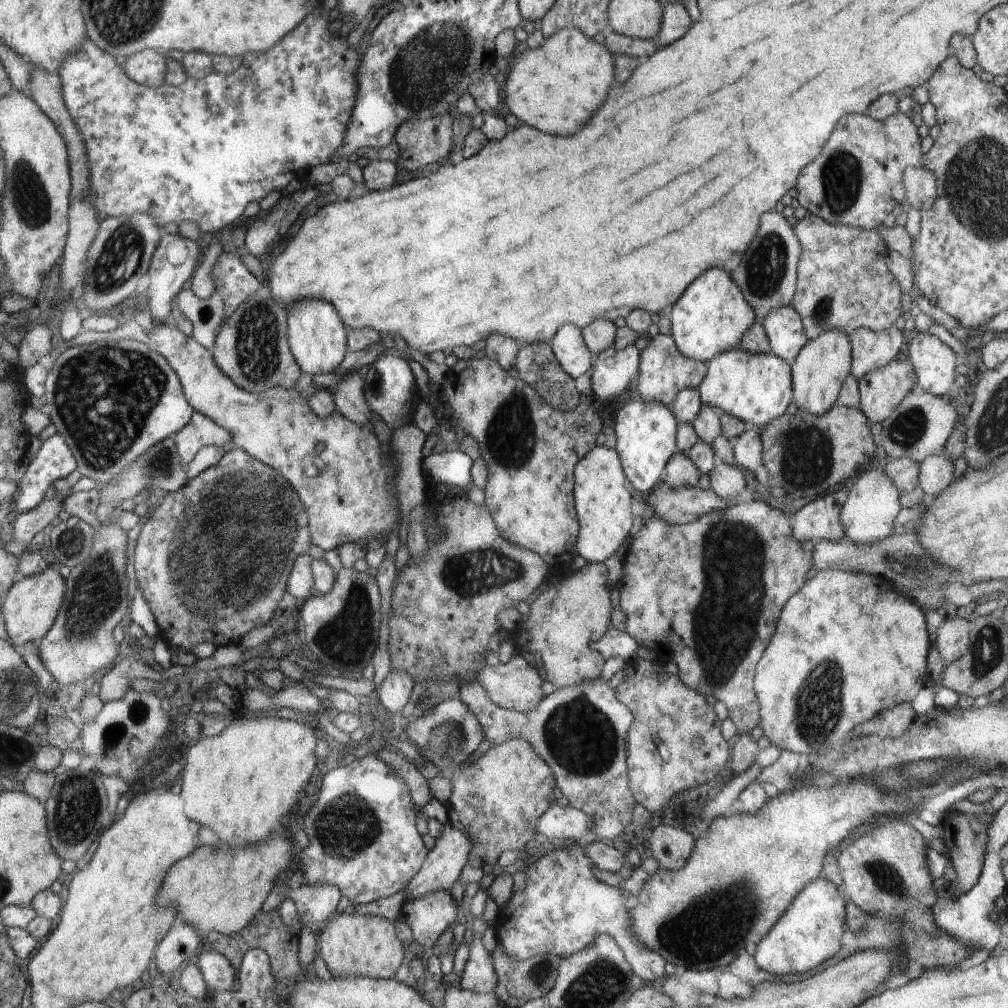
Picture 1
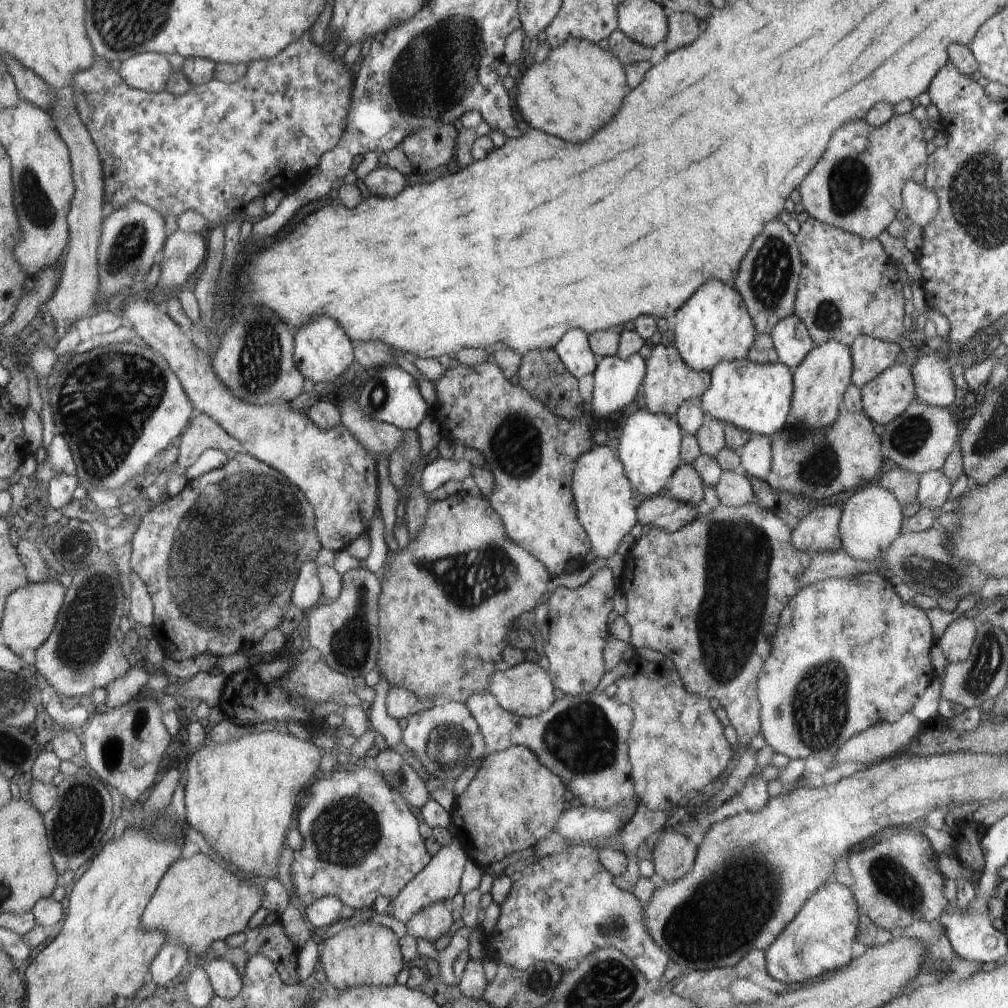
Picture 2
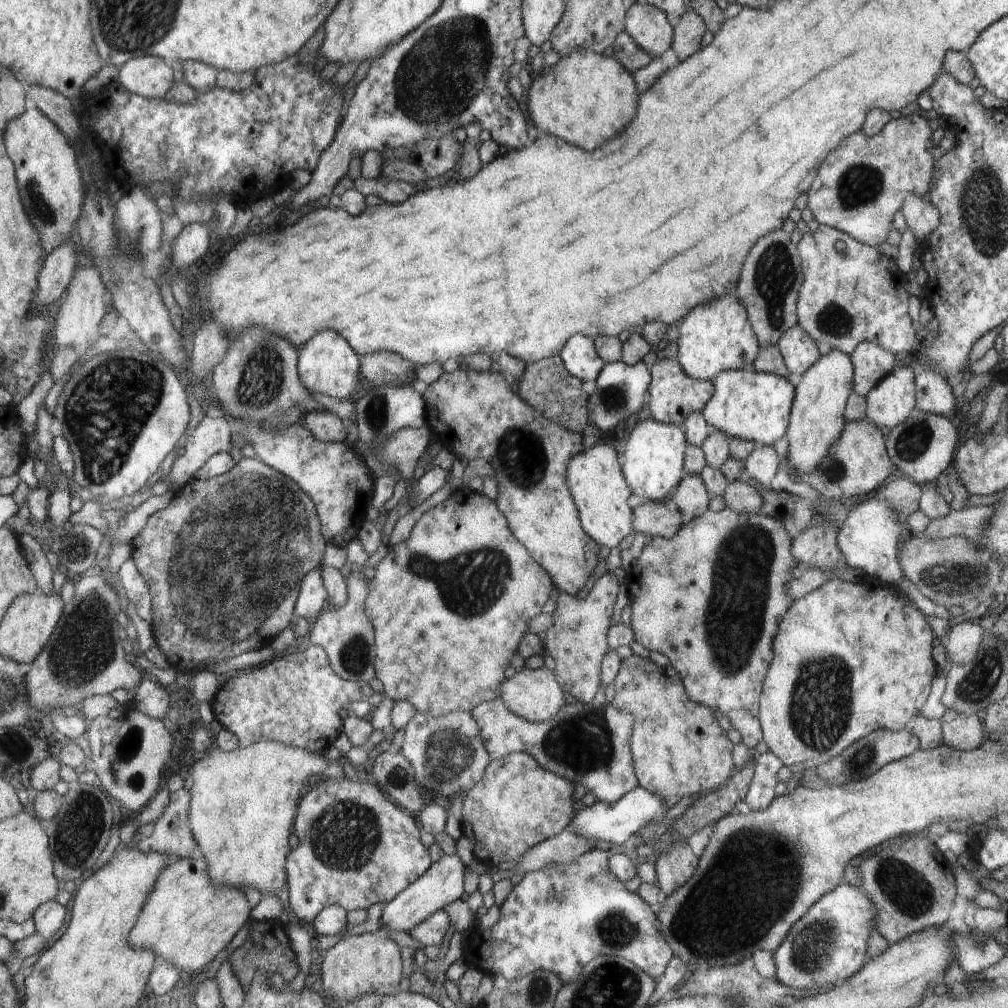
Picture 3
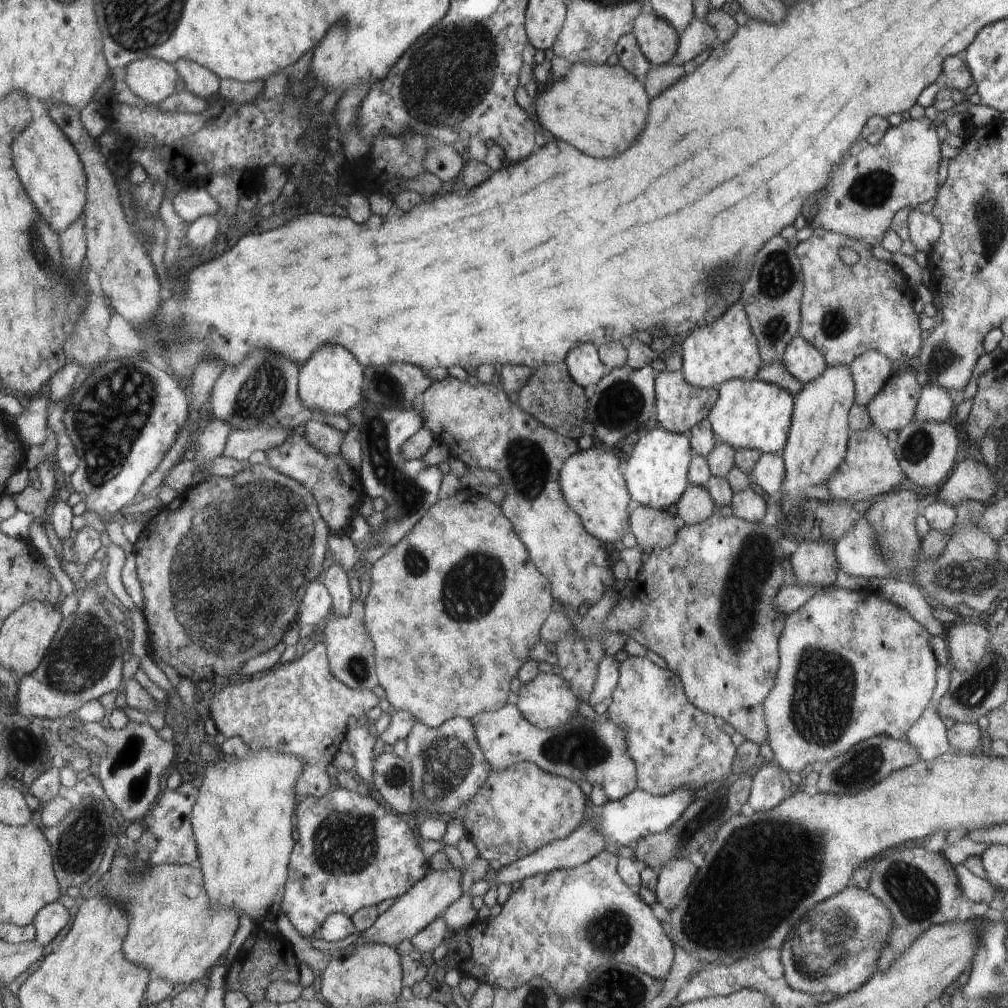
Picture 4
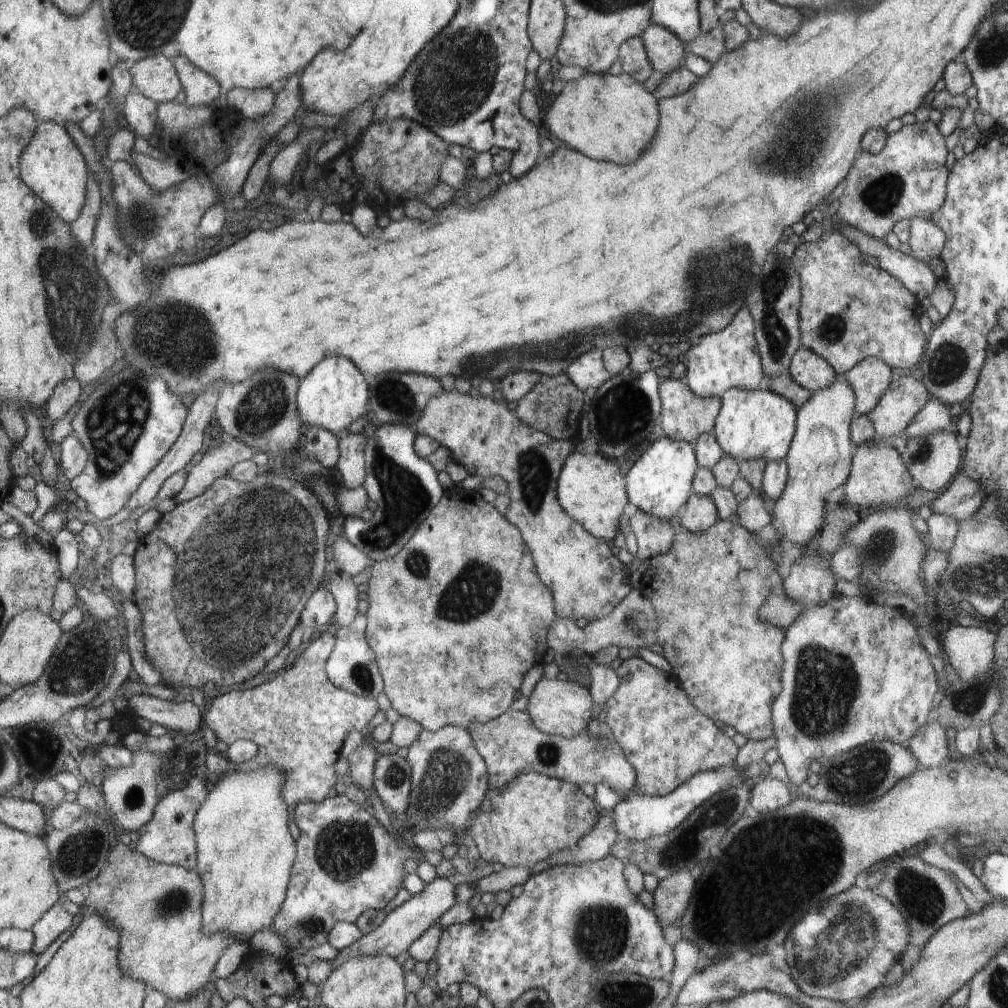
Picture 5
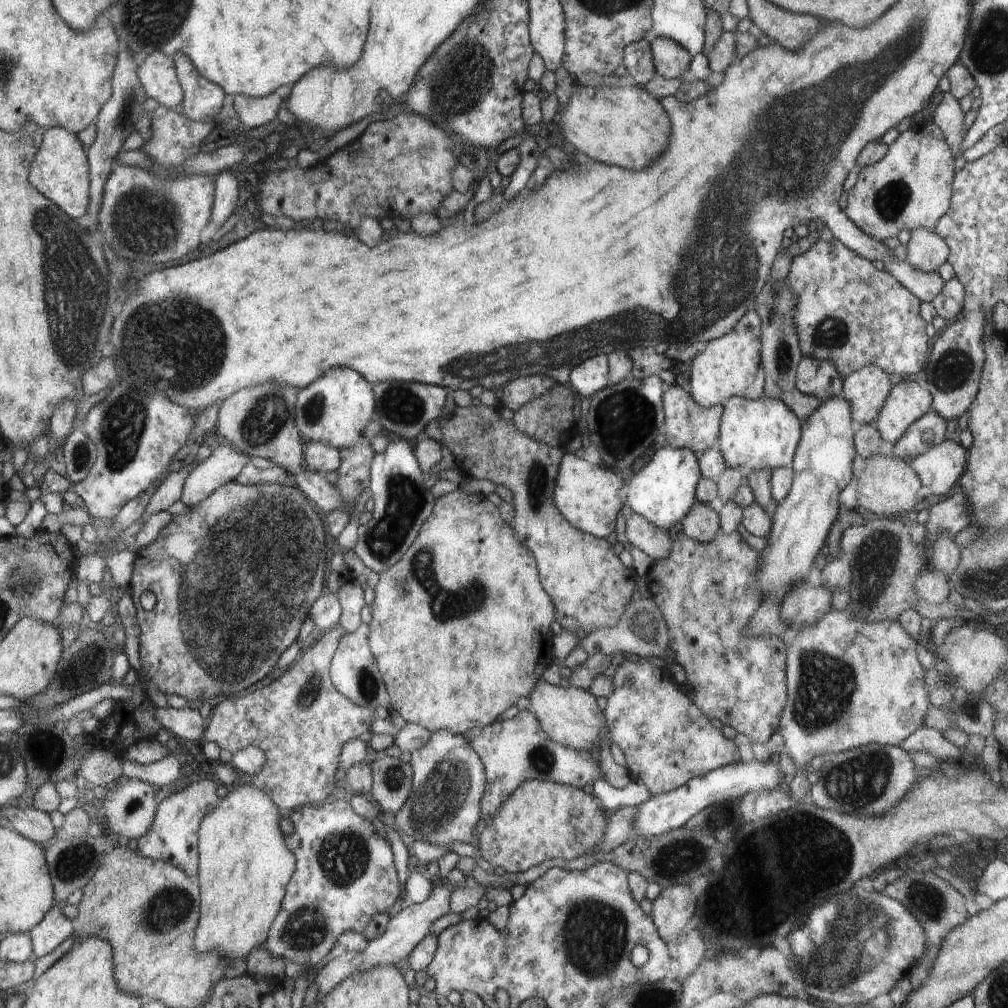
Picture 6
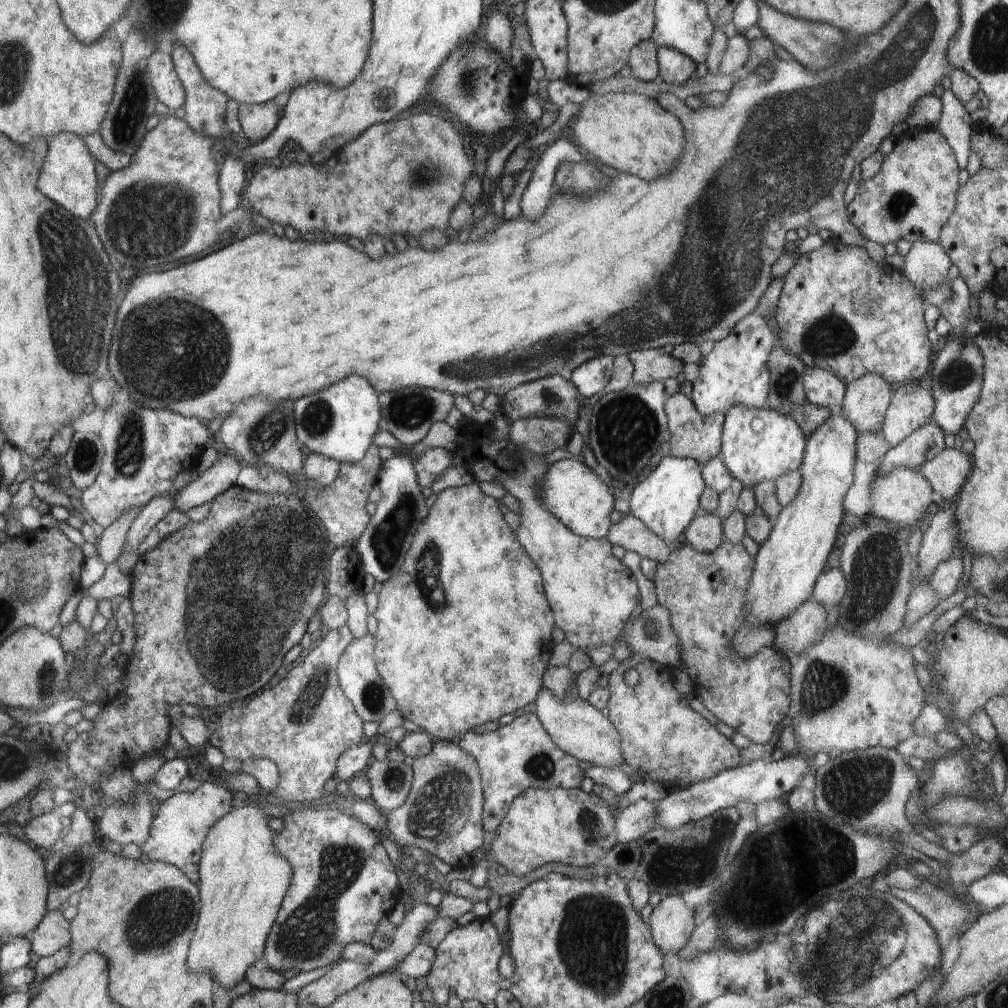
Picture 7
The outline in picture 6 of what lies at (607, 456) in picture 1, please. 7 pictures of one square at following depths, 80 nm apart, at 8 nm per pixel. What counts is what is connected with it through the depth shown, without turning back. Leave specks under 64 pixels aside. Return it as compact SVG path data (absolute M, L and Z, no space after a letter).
M566 453L561 460L553 500L565 519L575 527L599 539L606 538L614 532L614 520L622 506L622 500L618 496L620 486L622 478L614 469L594 465L588 459Z

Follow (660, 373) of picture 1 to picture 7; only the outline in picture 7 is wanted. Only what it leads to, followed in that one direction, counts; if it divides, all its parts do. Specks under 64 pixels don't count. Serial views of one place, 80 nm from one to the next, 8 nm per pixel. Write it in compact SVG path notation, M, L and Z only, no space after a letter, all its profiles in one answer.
M678 392L666 403L670 427L670 452L672 457L694 459L701 465L714 459L721 452L721 436L724 432L725 415L704 416L698 412L696 405L688 397Z

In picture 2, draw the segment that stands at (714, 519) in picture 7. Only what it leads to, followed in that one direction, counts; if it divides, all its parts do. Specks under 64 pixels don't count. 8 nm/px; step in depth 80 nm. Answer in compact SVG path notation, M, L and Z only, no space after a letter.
M682 462L671 480L669 492L670 496L677 501L685 501L696 509L700 505L700 508L703 509L705 507L704 488L699 472L692 465Z

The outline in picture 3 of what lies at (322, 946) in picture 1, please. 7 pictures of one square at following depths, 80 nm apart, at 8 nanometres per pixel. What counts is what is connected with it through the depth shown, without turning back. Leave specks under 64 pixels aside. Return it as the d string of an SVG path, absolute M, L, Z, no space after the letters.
M382 931L353 936L338 941L329 950L320 955L320 962L317 964L316 970L321 972L325 994L330 998L334 998L334 1000L338 1000L342 1007L350 1005L358 996L361 997L362 995L370 995L372 993L376 995L396 995L400 993L400 988L398 988L398 984L402 980L400 952L398 952L396 943Z

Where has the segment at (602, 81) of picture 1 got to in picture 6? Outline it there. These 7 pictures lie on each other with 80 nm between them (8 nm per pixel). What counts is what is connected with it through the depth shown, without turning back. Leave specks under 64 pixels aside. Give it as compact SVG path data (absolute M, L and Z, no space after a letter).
M576 83L568 105L560 109L556 121L564 131L566 140L582 154L604 164L646 170L668 146L670 120L660 102L640 87L592 88Z

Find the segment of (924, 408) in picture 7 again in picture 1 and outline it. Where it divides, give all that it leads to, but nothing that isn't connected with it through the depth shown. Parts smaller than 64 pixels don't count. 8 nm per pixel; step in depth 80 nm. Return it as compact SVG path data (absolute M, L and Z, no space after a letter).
M890 360L886 366L870 370L860 378L859 409L868 421L882 423L916 382L916 372L910 361Z

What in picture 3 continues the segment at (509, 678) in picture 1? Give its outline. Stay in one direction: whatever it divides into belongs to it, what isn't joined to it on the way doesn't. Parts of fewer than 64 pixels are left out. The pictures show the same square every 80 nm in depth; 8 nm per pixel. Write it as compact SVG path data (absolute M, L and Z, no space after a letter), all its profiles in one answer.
M524 668L522 672L516 673L511 679L506 679L501 688L500 698L519 717L540 723L556 717L565 708L565 704L568 704L565 693L553 670Z

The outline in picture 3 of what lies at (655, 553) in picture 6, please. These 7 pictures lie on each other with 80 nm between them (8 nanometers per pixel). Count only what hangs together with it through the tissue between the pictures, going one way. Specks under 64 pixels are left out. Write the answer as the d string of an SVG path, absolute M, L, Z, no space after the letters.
M648 501L634 508L634 530L642 532L647 539L660 537L673 539L685 518L681 512L671 512L664 504Z

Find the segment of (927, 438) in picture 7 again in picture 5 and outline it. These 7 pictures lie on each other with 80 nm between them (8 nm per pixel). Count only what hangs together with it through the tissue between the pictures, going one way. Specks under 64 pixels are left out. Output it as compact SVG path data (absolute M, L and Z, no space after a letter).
M930 397L905 428L903 435L906 440L910 437L920 437L942 431L948 432L954 429L955 422L950 417L949 409L940 401Z

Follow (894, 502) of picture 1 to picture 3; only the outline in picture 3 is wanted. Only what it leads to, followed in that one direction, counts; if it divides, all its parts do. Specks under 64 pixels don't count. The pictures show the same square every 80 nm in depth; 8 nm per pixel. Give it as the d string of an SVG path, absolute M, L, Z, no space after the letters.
M873 498L863 502L862 499L858 499L844 526L837 532L837 543L843 556L842 561L848 566L865 572L874 580L896 585L903 578L903 570L899 565L903 535L904 530L897 514L883 500Z

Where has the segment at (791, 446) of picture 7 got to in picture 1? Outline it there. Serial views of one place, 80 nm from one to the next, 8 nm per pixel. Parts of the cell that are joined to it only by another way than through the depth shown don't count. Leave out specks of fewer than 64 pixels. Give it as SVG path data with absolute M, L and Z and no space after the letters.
M739 346L714 356L705 364L708 366L705 380L697 387L701 402L712 404L743 423L752 422L758 429L764 428L770 420L782 416L792 402L790 364L773 353L752 354Z

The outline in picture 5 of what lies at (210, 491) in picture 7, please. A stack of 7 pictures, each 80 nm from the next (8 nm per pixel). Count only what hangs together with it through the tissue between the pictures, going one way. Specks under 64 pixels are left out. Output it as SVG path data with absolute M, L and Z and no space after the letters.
M224 435L221 443L209 445L202 460L187 474L182 490L173 500L183 503L200 496L216 480L228 477L235 464L252 461L255 453L252 447L240 442L236 437Z

